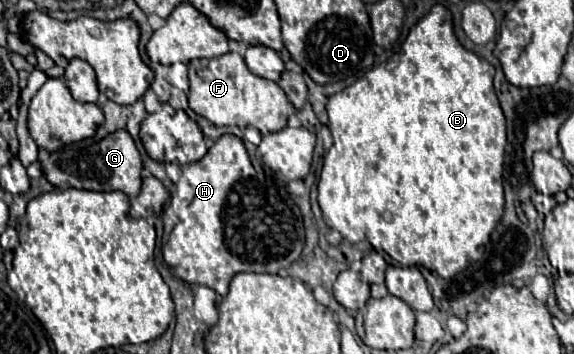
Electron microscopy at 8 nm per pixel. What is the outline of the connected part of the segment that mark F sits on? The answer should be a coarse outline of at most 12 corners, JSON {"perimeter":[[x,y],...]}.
{"perimeter":[[235,52],[189,62],[189,107],[246,146],[249,127],[279,132],[285,92]]}

